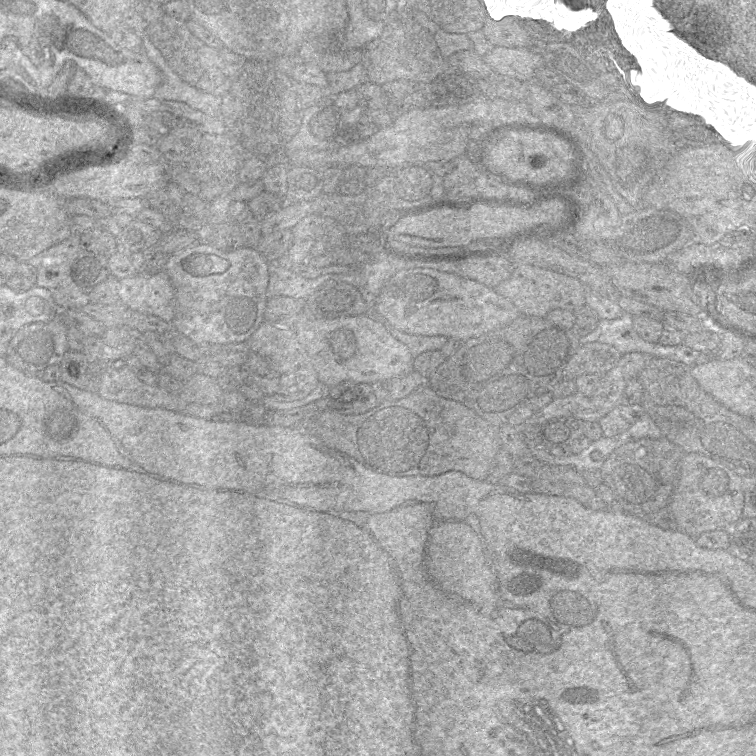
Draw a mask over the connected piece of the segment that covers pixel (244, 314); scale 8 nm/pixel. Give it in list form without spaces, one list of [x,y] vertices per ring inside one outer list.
[[[203,241],[170,255],[165,267],[175,288],[176,332],[198,345],[249,340],[265,321],[270,263],[254,247],[220,250]]]

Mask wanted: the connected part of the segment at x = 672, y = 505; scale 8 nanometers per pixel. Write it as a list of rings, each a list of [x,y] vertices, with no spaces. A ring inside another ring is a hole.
[[[685,453],[678,484],[668,504],[677,529],[694,539],[713,530],[731,530],[742,517],[744,491],[742,477],[727,466],[699,453]]]

